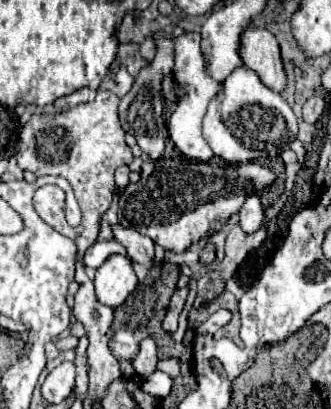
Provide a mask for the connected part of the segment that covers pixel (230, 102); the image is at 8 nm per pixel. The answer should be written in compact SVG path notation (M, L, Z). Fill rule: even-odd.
M244 64L222 82L222 88L210 100L204 118L204 138L212 152L226 162L250 162L260 156L276 158L286 146L296 142L296 134L296 116L288 102L266 88L258 74ZM252 146L262 146L262 150Z

